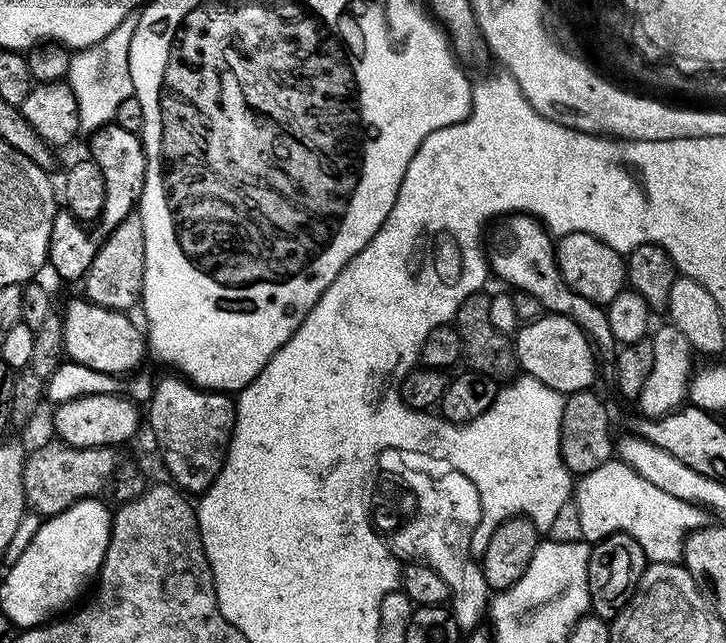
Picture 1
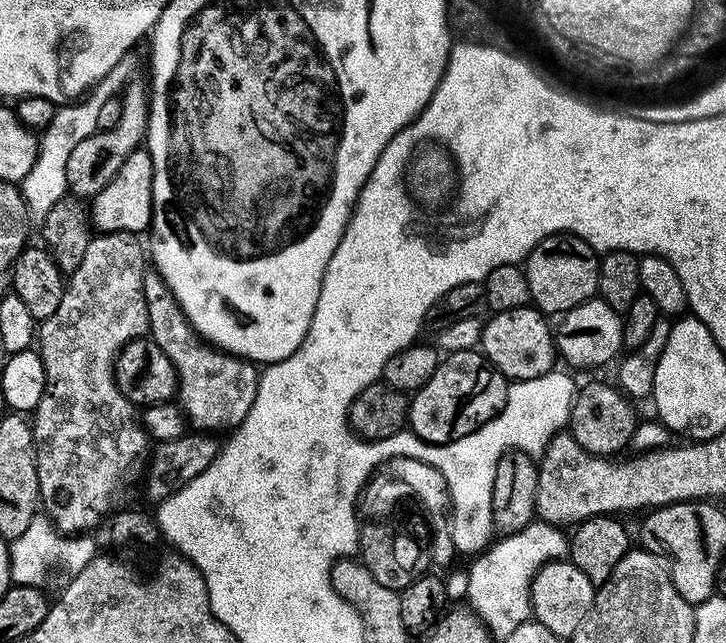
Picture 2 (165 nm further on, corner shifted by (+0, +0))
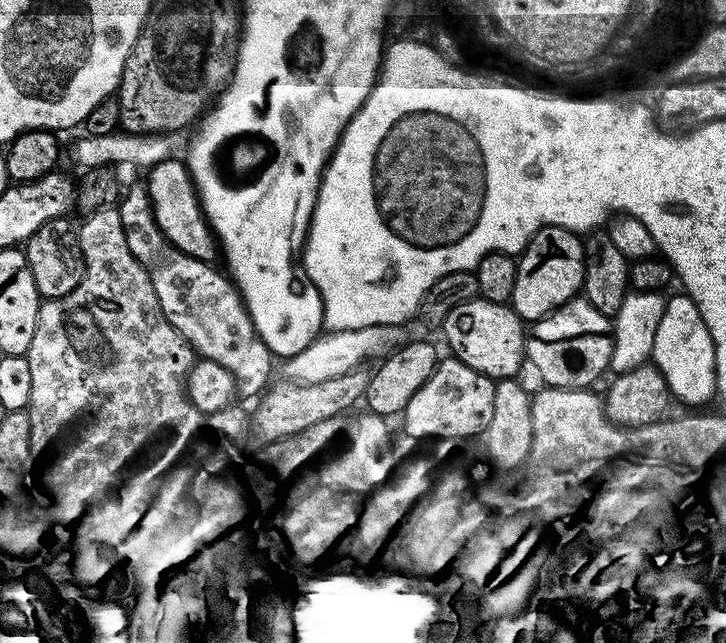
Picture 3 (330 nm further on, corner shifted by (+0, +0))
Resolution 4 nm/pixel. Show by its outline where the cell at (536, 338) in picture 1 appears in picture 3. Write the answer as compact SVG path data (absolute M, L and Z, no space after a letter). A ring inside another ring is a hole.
M483 298L462 302L446 314L442 325L444 340L455 359L466 362L474 370L492 377L506 380L515 377L520 367L526 364L526 324L508 304L495 304Z

